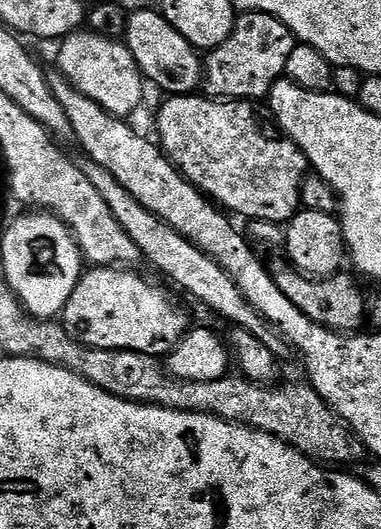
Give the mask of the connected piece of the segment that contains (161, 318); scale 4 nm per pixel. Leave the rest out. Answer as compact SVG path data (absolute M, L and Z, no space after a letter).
M120 267L89 268L81 276L66 303L62 314L63 327L78 343L95 349L125 349L163 358L171 353L173 345L178 344L188 332L190 322L187 315L172 302L172 297L166 290L151 285L146 278L132 272L136 271L125 271Z

